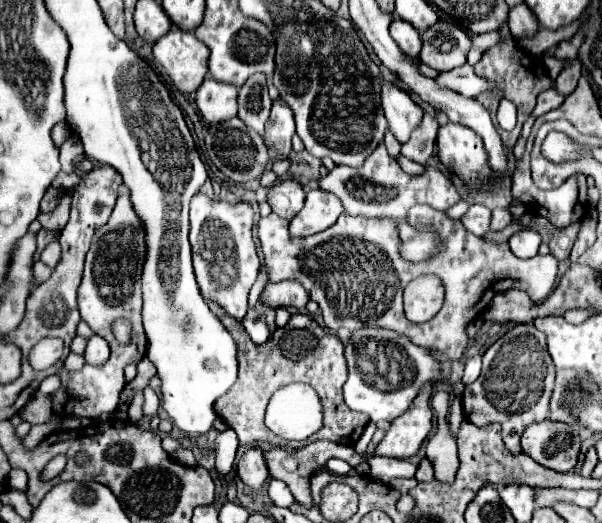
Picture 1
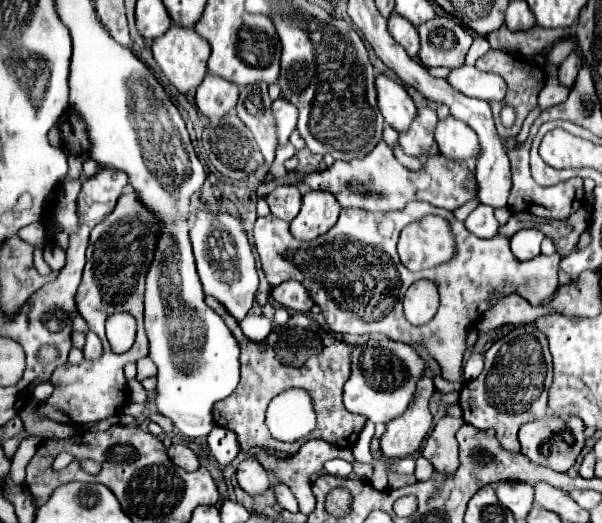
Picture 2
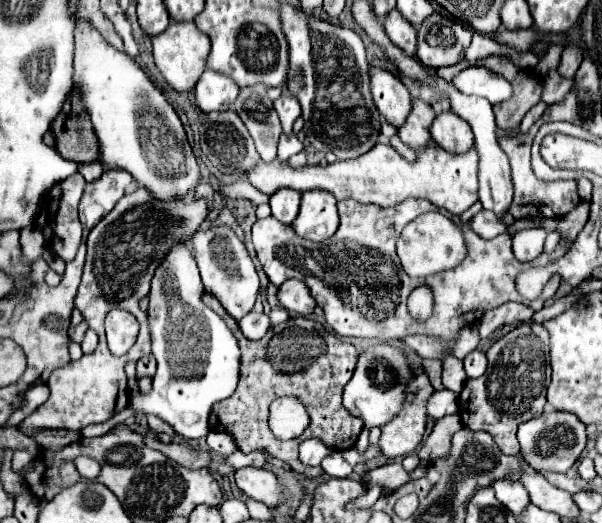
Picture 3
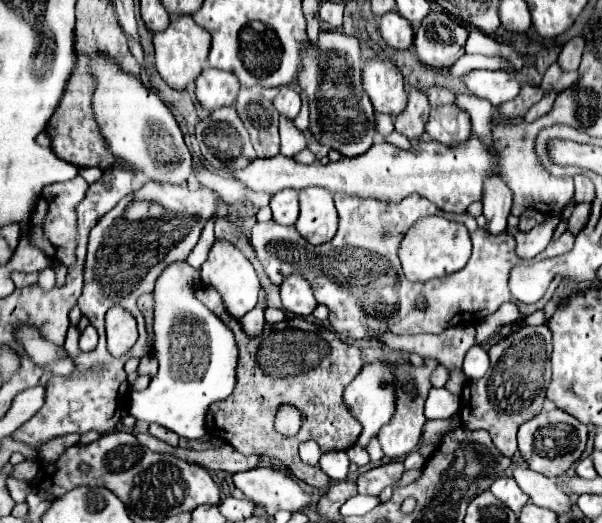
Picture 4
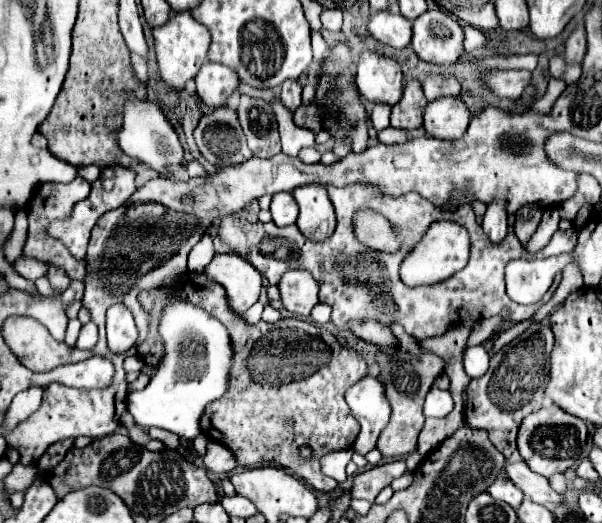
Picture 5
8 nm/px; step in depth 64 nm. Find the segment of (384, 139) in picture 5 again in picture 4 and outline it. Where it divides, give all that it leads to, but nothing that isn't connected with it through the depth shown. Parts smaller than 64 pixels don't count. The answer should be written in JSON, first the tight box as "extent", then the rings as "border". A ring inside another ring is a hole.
{"extent":[386,130,411,150],"border":[[[394,130],[386,137],[386,141],[402,150],[409,150],[411,143],[404,135]]]}

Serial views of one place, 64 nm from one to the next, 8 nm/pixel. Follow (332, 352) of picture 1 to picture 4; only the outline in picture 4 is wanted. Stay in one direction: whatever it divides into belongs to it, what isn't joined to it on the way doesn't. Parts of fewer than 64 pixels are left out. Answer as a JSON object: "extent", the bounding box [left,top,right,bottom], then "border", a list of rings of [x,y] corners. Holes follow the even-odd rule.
{"extent":[196,282,364,490],"border":[[[198,282],[196,298],[212,310],[224,324],[234,332],[238,346],[238,368],[236,368],[236,388],[228,396],[228,400],[212,404],[210,412],[216,432],[220,432],[222,440],[228,442],[234,450],[244,456],[266,456],[280,460],[298,480],[326,490],[330,486],[330,478],[318,468],[302,464],[298,456],[298,444],[304,440],[314,440],[322,452],[330,450],[348,450],[360,436],[362,426],[348,412],[342,392],[356,378],[360,368],[364,366],[360,348],[344,344],[332,330],[328,328],[288,328],[288,324],[264,326],[260,336],[248,336],[240,322],[228,314],[224,308],[218,290]],[[280,406],[294,406],[302,412],[304,424],[300,432],[292,438],[280,436],[274,430],[274,416]]]}

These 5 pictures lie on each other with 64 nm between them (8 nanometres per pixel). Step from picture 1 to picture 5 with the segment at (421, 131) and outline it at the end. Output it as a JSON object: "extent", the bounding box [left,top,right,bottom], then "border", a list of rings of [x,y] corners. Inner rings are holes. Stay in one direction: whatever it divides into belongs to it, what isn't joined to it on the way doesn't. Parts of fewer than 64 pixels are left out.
{"extent":[392,78,428,128],"border":[[[414,78],[406,80],[404,94],[398,104],[392,106],[392,126],[394,128],[416,128],[422,124],[422,110],[428,100],[424,98],[422,84]]]}

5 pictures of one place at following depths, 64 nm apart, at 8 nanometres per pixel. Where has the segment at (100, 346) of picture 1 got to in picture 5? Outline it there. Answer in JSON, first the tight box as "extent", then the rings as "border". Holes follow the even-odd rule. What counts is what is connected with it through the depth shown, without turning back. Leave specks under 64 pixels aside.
{"extent":[76,320,98,350],"border":[[[90,320],[88,324],[82,326],[80,336],[78,336],[78,342],[76,342],[76,348],[80,348],[80,350],[90,350],[90,348],[96,344],[96,340],[98,340],[98,328],[96,328],[96,324]]]}

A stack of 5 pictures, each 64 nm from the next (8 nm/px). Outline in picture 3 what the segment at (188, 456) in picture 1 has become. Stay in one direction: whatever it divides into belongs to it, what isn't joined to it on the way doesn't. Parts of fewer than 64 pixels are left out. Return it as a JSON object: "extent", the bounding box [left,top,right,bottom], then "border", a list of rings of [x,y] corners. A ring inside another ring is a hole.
{"extent":[144,436,212,468],"border":[[[146,436],[144,438],[144,444],[148,444],[150,448],[158,448],[160,452],[164,452],[170,460],[186,466],[186,468],[204,468],[204,466],[210,466],[212,458],[210,458],[210,452],[206,450],[194,450],[186,444],[164,444],[162,440],[158,440],[156,436]]]}

